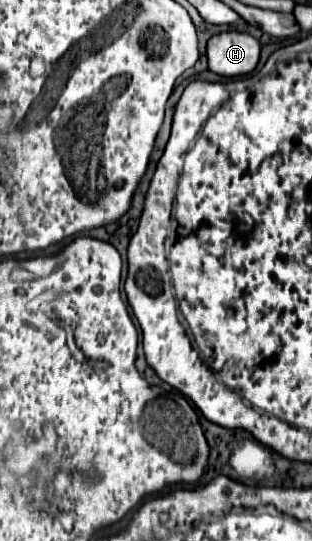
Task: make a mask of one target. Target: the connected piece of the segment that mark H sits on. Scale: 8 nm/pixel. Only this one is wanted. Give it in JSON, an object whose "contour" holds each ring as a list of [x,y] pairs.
{"contour":[[[218,33],[208,41],[206,57],[210,71],[222,77],[248,75],[258,65],[260,43],[248,33]]]}

